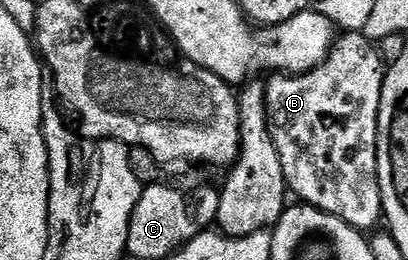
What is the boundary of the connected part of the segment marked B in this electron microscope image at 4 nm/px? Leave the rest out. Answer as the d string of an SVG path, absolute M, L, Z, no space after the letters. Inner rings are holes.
M345 32L343 35L337 36L335 45L332 46L332 50L328 52L328 58L323 61L317 69L314 71L310 71L309 73L297 73L295 75L272 75L269 77L272 77L269 79L269 81L266 81L266 88L264 90L264 98L266 99L266 103L268 104L268 128L272 131L272 138L274 139L274 143L278 147L278 155L282 159L282 167L284 168L284 181L288 184L289 190L293 194L297 193L299 200L303 202L303 204L306 205L312 205L315 207L315 209L321 209L322 211L326 211L330 215L334 215L338 219L342 219L346 224L352 225L355 229L361 230L361 231L369 231L368 229L375 230L377 226L376 224L381 224L383 215L384 215L384 204L382 203L382 191L380 190L380 180L378 179L378 155L376 154L376 144L378 143L378 119L376 116L380 114L380 104L382 103L382 87L384 86L384 74L386 72L386 61L383 61L382 58L380 58L380 53L377 48L377 46L374 44L374 42L369 39L368 37L365 37L363 32L358 33L350 33Z

